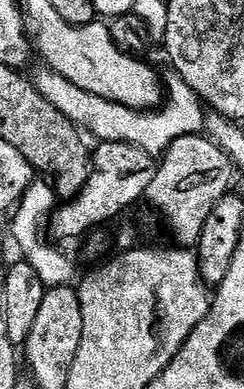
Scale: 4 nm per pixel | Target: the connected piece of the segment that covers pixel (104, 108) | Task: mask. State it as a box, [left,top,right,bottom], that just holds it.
[34,70,206,158]

